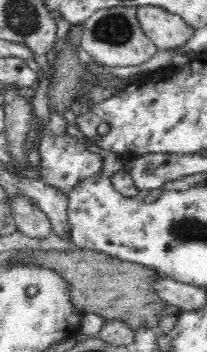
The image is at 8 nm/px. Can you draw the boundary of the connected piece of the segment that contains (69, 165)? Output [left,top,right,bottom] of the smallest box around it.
[38,134,104,194]

